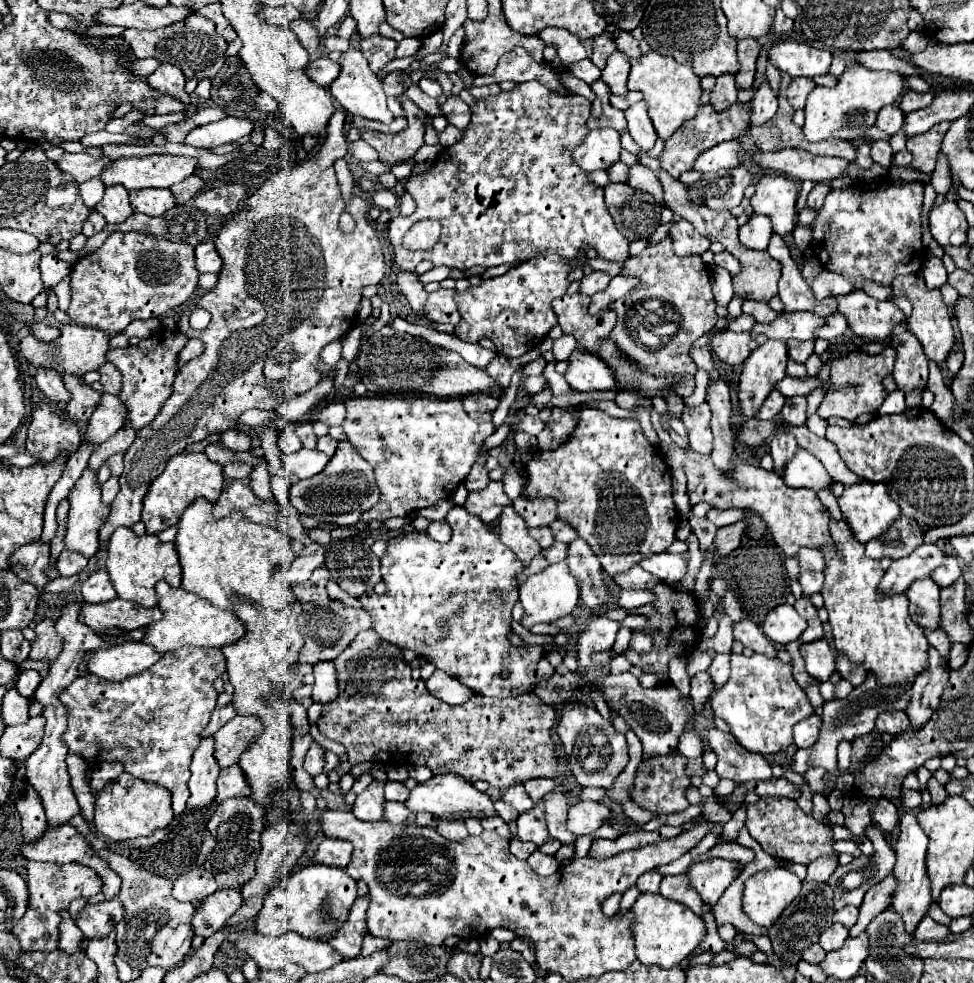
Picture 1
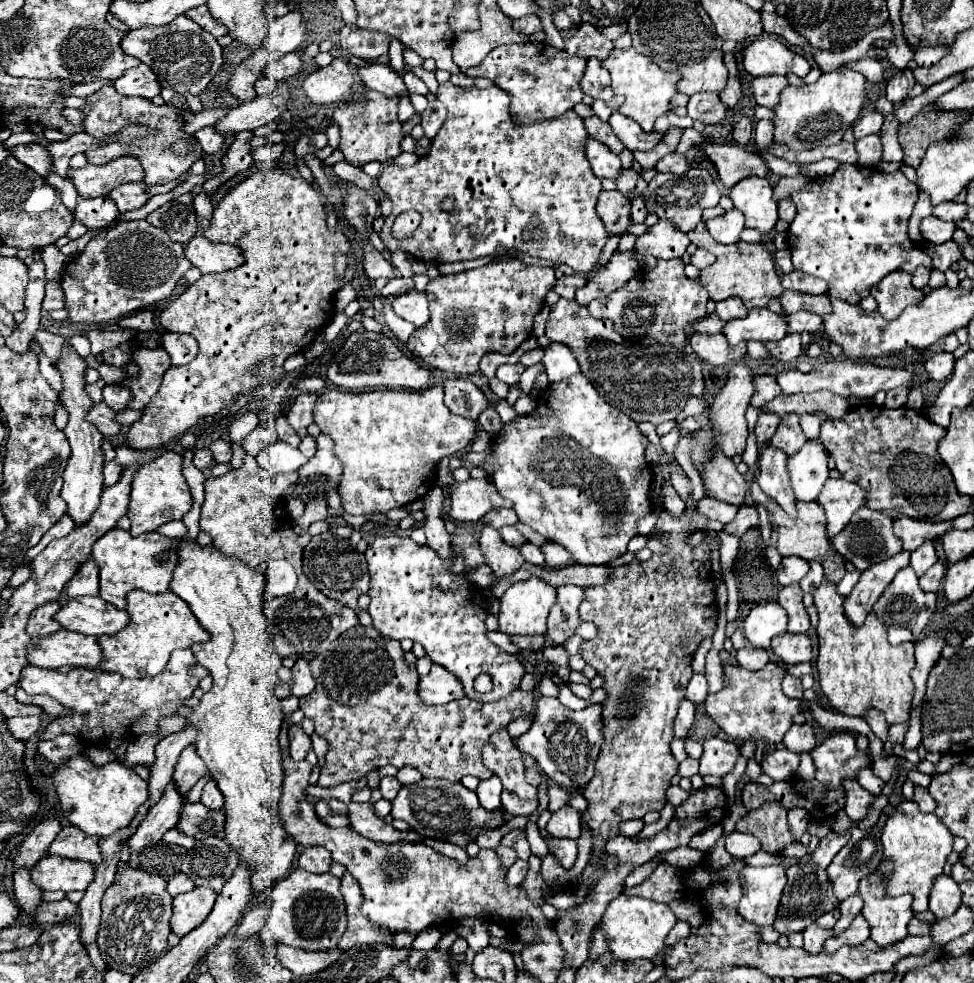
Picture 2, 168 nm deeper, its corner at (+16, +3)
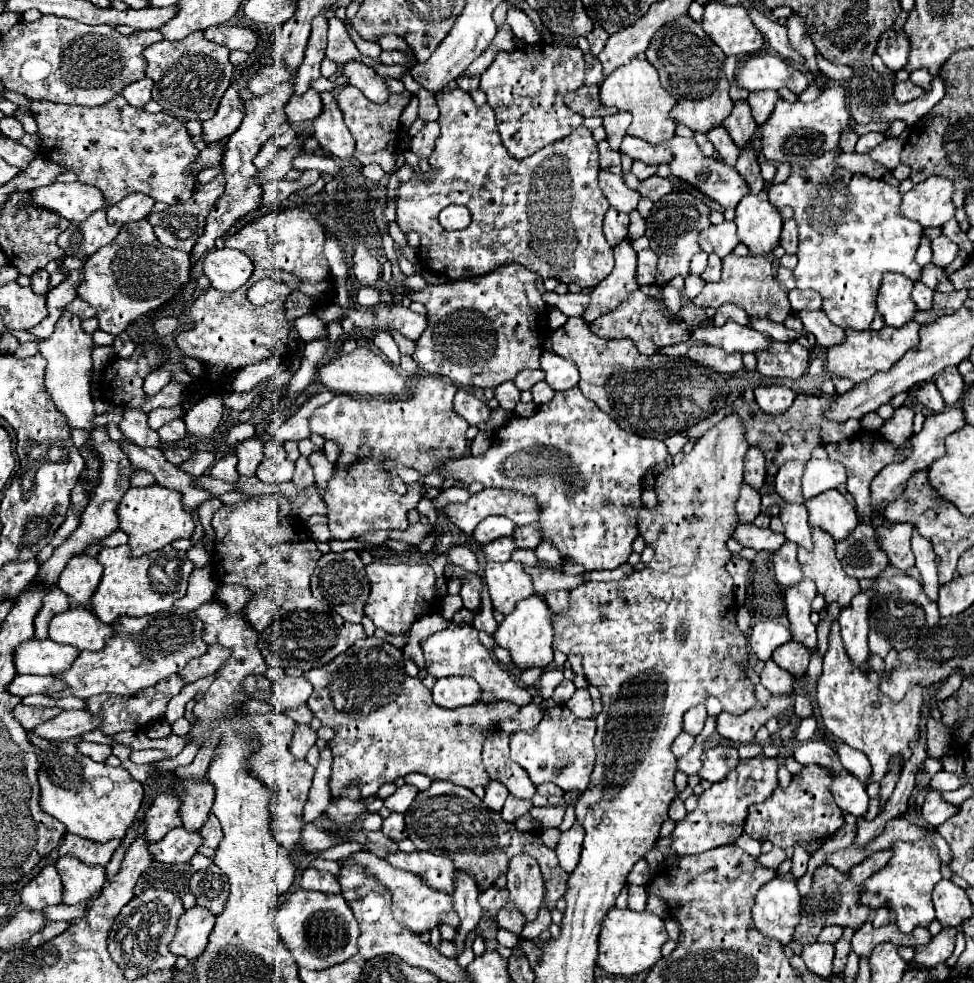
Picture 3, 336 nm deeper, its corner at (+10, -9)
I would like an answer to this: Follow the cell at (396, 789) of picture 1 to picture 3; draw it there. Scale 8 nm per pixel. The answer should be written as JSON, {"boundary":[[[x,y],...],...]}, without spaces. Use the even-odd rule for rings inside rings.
{"boundary":[[[402,785],[402,787],[396,789],[394,795],[390,795],[388,799],[384,799],[384,803],[386,803],[386,807],[390,811],[404,813],[412,805],[412,801],[414,801],[416,795],[418,795],[418,789],[414,785]]]}

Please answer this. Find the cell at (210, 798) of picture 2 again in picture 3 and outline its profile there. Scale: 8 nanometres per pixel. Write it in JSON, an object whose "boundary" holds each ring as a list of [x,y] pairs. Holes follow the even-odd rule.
{"boundary":[[[210,813],[208,821],[206,821],[204,827],[200,829],[200,835],[202,835],[202,839],[204,839],[202,845],[206,845],[206,847],[210,847],[210,849],[216,849],[216,847],[218,847],[218,843],[222,841],[222,831],[220,831],[220,823],[218,823],[216,815]]]}

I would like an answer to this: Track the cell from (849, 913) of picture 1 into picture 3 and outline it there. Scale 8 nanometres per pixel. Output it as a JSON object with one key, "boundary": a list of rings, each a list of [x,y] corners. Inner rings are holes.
{"boundary":[[[834,925],[824,927],[822,933],[818,935],[818,943],[836,943],[840,935],[842,935],[842,927],[834,927]]]}

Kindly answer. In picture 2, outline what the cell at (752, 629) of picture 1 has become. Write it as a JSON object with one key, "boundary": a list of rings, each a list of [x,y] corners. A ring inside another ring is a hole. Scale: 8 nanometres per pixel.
{"boundary":[[[744,645],[742,649],[738,649],[736,659],[746,669],[760,669],[760,667],[764,667],[770,661],[770,655],[768,655],[766,649],[752,647],[752,645]]]}

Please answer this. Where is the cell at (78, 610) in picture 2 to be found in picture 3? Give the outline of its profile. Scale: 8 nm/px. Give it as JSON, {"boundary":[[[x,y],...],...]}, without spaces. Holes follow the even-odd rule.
{"boundary":[[[84,607],[54,615],[48,625],[48,637],[52,641],[88,651],[104,649],[104,639],[112,633],[114,631],[110,625],[102,623],[90,609]]]}

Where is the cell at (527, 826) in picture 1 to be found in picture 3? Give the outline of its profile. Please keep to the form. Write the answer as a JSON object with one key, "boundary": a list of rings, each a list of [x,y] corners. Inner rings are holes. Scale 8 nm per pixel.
{"boundary":[[[518,855],[510,861],[508,869],[508,901],[522,913],[524,921],[530,923],[538,917],[544,899],[544,879],[536,859]]]}

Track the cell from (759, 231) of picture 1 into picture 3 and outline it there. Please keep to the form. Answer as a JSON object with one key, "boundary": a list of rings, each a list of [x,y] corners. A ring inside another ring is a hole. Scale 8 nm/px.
{"boundary":[[[724,221],[720,225],[710,225],[708,229],[700,231],[698,243],[706,253],[726,257],[740,243],[740,239],[736,235],[736,225],[732,221]]]}

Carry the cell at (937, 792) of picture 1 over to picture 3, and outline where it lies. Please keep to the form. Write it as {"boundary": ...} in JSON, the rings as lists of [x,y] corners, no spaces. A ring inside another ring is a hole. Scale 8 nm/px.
{"boundary":[[[930,789],[928,795],[926,795],[926,801],[922,805],[922,817],[926,819],[928,825],[932,827],[938,827],[942,825],[946,819],[950,819],[952,815],[958,813],[958,805],[952,805],[952,803],[946,803],[940,795],[940,791],[936,789]]]}

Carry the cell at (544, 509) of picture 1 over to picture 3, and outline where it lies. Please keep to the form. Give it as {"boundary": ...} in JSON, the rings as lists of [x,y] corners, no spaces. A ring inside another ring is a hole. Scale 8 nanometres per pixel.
{"boundary":[[[490,517],[490,519],[484,519],[478,523],[478,527],[474,529],[472,537],[484,545],[484,543],[490,543],[494,539],[500,539],[500,537],[508,537],[512,535],[514,531],[514,523],[506,517]]]}

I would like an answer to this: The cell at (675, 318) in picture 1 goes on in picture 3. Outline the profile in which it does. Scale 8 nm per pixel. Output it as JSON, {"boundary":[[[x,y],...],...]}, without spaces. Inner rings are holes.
{"boundary":[[[636,289],[616,309],[600,315],[590,325],[590,329],[592,329],[592,333],[596,333],[598,337],[604,337],[604,339],[630,339],[640,353],[654,355],[654,353],[658,353],[666,345],[688,341],[692,327],[696,327],[696,325],[702,323],[704,309],[698,309],[698,307],[694,307],[694,303],[690,303],[690,305],[684,305],[680,317],[684,321],[682,323],[674,323],[670,319],[670,313],[668,313],[668,309],[666,309],[664,303],[658,303],[656,299],[644,295],[640,289]]]}

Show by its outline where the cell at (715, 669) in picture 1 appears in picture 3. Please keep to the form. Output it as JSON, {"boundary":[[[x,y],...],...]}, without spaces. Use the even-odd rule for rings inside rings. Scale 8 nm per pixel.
{"boundary":[[[692,707],[686,715],[684,715],[684,731],[690,733],[690,735],[698,735],[704,727],[704,721],[706,721],[706,707]]]}

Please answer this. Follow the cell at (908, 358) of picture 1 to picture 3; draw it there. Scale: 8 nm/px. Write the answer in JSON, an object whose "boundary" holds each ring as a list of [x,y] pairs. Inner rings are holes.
{"boundary":[[[906,405],[900,407],[898,413],[882,425],[882,429],[880,429],[882,437],[894,447],[902,447],[912,437],[912,417],[914,417],[914,413],[910,407],[906,407]]]}

